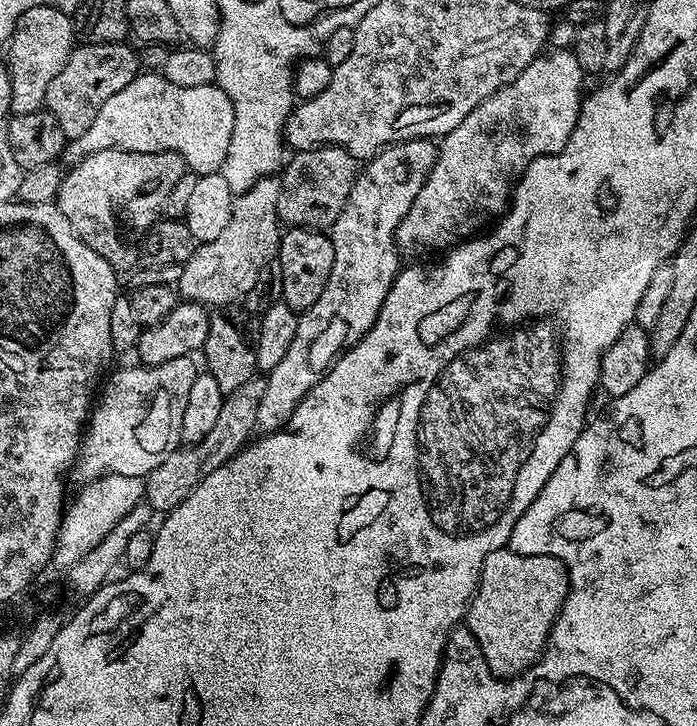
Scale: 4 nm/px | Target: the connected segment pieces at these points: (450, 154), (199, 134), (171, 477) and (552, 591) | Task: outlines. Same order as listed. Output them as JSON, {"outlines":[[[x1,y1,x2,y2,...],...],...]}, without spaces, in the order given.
{"outlines":[[[567,47,560,48,557,52,548,50,532,60,530,66,526,66,526,70,522,70,522,74,518,78,514,78,512,84,502,86,497,92,490,94,490,98,486,98,478,106,474,106,474,110,470,110,470,114,466,114,466,118,462,118,462,122,458,122,458,126,454,126,454,130,450,130,447,136,439,141,438,155,432,164,430,174,426,178,422,190,418,190,418,194,414,198,414,206,410,206,410,210,406,210,406,218,402,218,402,222,396,228,396,247,407,250,407,248,414,247,415,244,425,244,428,248,445,247,444,249,447,249,449,246,479,233,485,226,491,225,493,221,503,216,508,211,512,190,516,187,516,182,520,179,521,174,530,166,530,162,534,162,534,158,539,156,554,154,558,150,562,150,562,146,566,146,566,142,578,122,580,101,586,92,584,80,586,80,586,74,582,70,582,66,578,66,578,58]],[[145,71,106,101,86,134,74,141,74,148,80,158,115,148,127,152,173,152,184,160,189,173,205,176,219,172,222,162,226,162,233,130,234,106,215,83,174,86,159,71]],[[253,378,243,383,233,393,225,395,222,411,214,422,214,430,202,438,202,442,191,446,181,446,169,454,166,462,158,466,145,479,144,500,156,514,167,514,177,508,188,495,195,490,198,482,206,478,206,474,214,474,218,466,222,466,234,454,238,454,245,444,253,439,257,431,258,406,262,402,262,394,266,390,266,379]],[[507,547,486,556,480,582,468,605,464,622,479,644,487,666,495,676,511,679,532,667,547,647,549,632,568,596,569,576,565,564,552,555,522,555]]]}

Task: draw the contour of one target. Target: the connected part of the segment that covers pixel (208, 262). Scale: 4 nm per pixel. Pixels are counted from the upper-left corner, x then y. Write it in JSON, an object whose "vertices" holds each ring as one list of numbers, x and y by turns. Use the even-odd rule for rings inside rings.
{"vertices":[[275,175,263,176,250,190,239,193,233,199,230,210,230,222,226,222,226,230,214,238,214,242,197,244,194,254,185,262,182,278,178,285,178,292,184,300,193,300,196,304,205,306,232,306,236,299,247,297,248,291,254,282,262,279,262,271,268,263,277,259,280,251,282,235,282,221,278,214,278,198,280,197,280,182]]}

